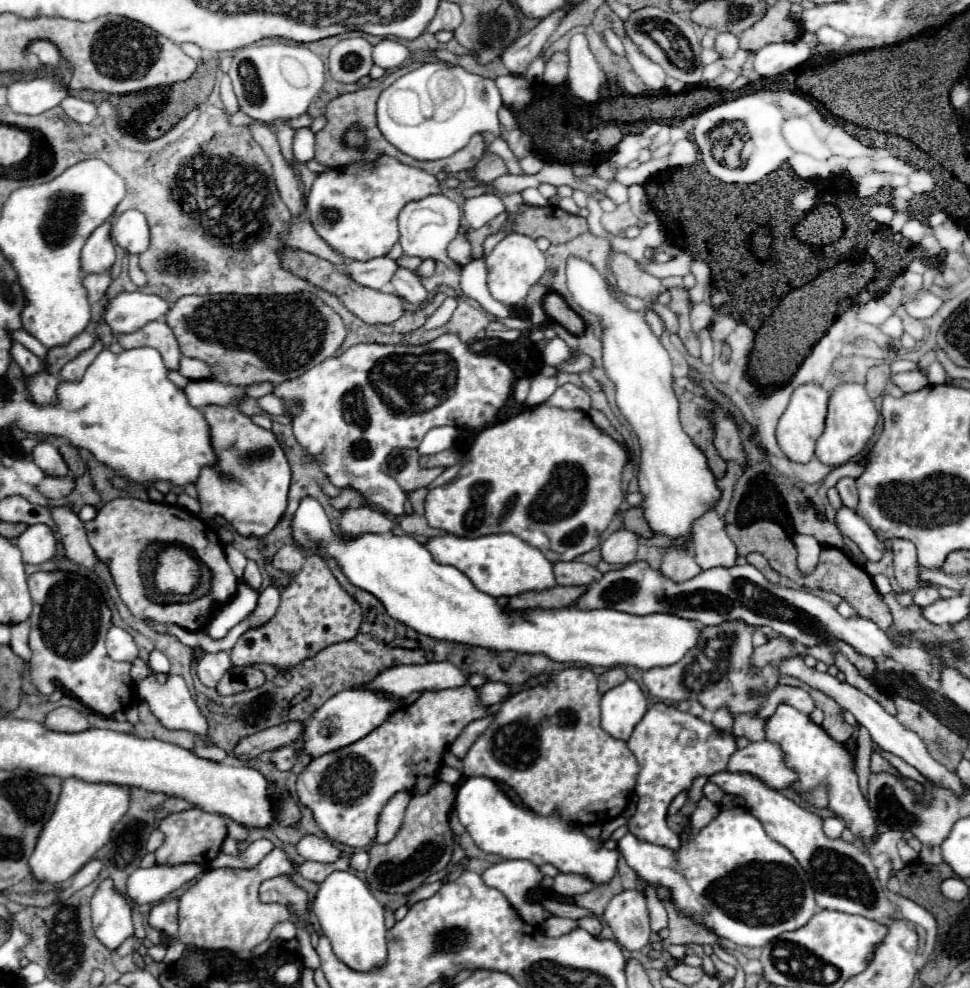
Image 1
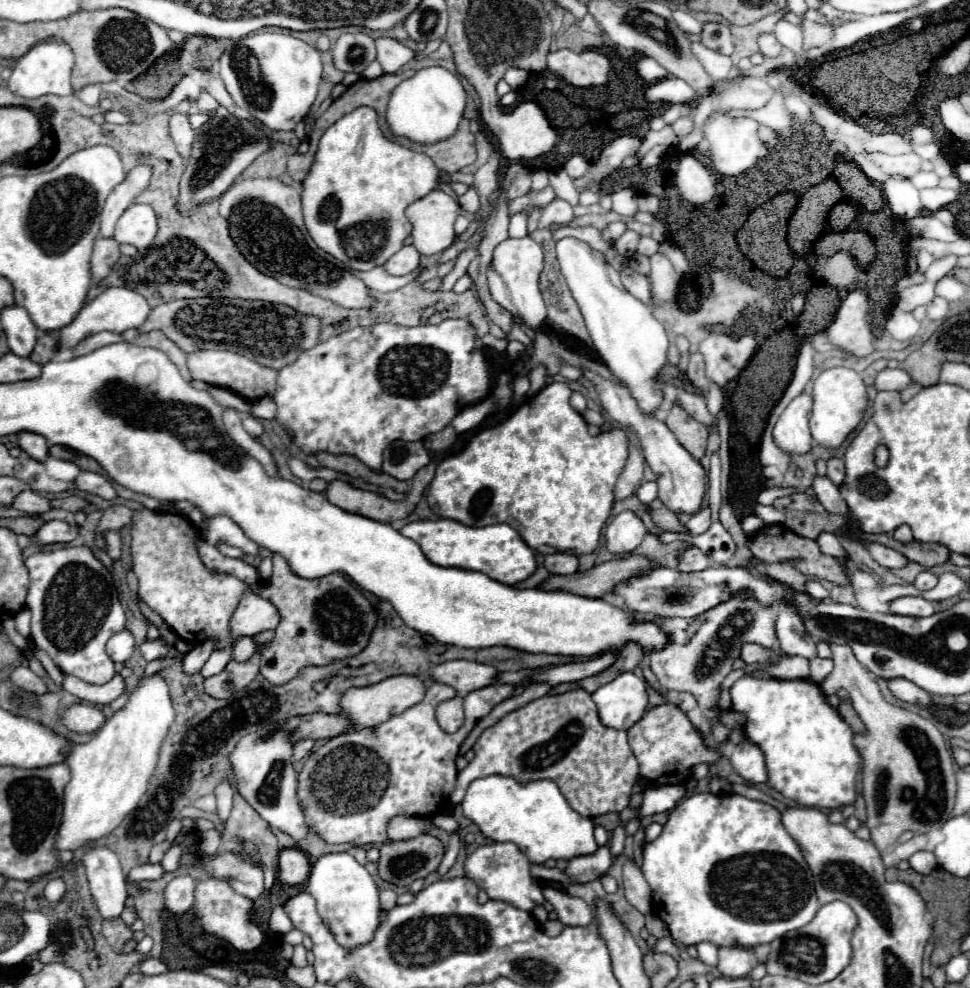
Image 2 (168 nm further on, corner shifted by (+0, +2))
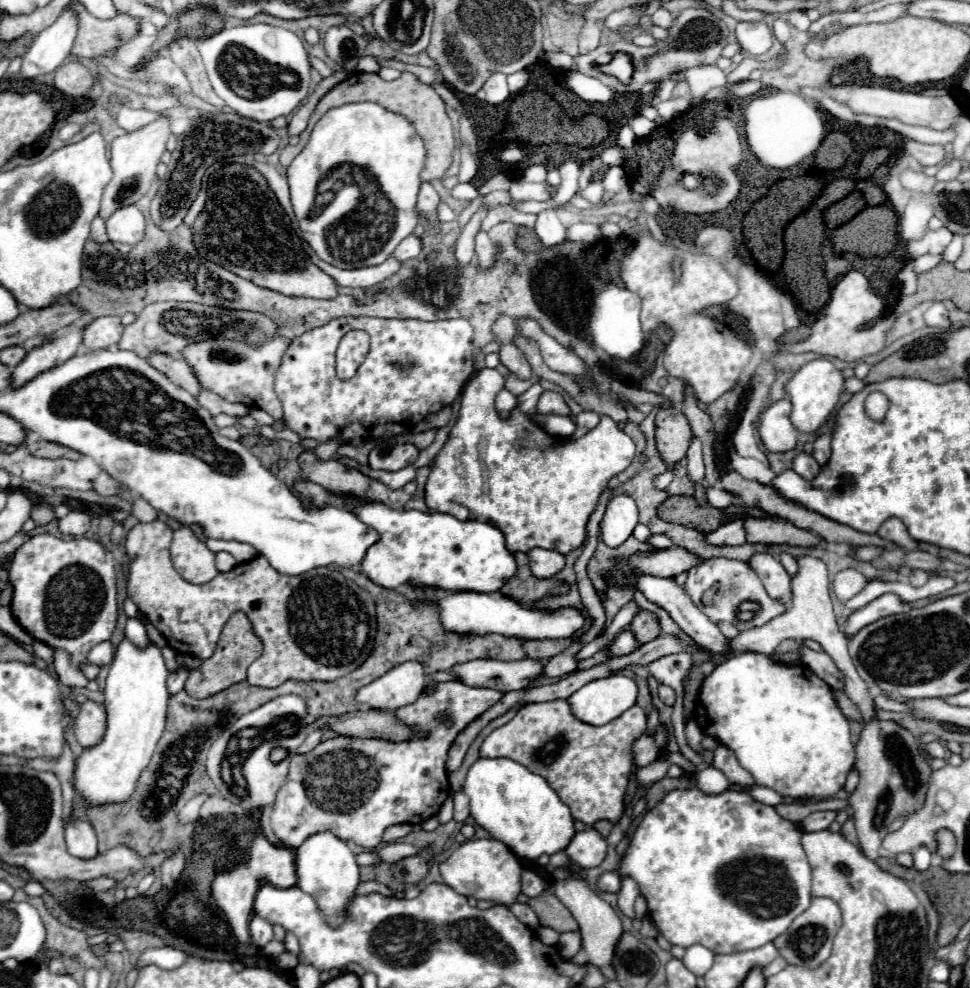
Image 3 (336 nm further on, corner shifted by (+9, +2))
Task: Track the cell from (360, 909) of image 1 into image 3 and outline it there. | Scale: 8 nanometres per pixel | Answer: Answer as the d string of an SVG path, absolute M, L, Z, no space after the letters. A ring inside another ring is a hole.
M324 831L320 835L312 835L312 839L306 839L294 851L294 855L298 887L316 899L318 909L328 925L340 927L348 919L348 903L352 903L356 895L354 891L360 885L360 867L354 861L354 853L342 839Z

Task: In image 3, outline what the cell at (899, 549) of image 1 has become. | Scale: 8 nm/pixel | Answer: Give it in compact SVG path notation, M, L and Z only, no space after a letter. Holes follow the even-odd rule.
M896 517L888 519L882 523L882 527L878 529L878 535L882 539L888 539L888 541L894 541L898 547L906 549L906 551L916 551L918 550L918 543L908 535L904 523Z

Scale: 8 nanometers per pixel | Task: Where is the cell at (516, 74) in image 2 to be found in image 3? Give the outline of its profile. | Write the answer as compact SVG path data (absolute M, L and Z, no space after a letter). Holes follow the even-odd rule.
M518 71L518 73L508 75L508 87L510 87L512 93L522 91L526 87L526 83L528 83L528 73L526 71Z

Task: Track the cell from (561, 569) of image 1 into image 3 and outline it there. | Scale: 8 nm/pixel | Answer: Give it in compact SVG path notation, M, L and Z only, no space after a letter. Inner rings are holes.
M532 549L528 553L528 557L530 557L532 573L540 579L554 577L566 565L566 557L560 555L558 551L550 551L550 549Z

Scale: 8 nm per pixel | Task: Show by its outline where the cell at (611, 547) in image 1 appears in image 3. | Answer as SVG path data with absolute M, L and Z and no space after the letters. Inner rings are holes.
M618 495L608 501L600 523L600 537L608 547L620 547L638 525L638 509L632 497Z

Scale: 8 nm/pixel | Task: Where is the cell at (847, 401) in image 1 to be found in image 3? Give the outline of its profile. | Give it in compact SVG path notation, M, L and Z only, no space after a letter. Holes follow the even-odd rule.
M816 359L800 367L800 371L788 381L786 391L792 401L792 423L802 433L816 433L832 415L836 409L840 395L844 389L844 377L842 373L828 361L828 359Z

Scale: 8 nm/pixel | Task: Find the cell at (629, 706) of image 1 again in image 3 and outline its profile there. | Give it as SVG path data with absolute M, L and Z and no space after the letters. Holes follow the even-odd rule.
M614 673L586 683L568 697L572 713L590 725L606 725L636 705L638 687L634 679Z

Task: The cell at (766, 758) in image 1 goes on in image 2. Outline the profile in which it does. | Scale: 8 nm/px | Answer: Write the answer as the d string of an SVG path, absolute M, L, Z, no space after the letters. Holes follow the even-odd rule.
M741 741L739 745L735 745L735 751L731 755L731 765L749 783L757 785L757 783L767 781L763 753L757 745L753 745L749 741Z

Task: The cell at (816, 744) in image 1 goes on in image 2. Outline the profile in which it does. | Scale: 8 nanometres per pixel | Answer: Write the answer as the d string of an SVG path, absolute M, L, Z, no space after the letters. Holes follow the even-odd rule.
M747 675L733 683L731 703L733 711L745 715L745 737L765 755L769 787L803 807L815 809L837 809L855 801L859 753L853 747L853 729L827 703L819 683Z

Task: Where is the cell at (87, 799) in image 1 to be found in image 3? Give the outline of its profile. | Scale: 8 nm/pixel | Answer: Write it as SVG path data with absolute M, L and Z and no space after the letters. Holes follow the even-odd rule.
M128 639L116 647L114 661L106 679L106 731L100 743L86 747L74 761L72 785L84 807L124 803L134 793L140 773L148 767L156 743L166 727L166 707L170 693L166 689L168 669L156 645L136 649Z

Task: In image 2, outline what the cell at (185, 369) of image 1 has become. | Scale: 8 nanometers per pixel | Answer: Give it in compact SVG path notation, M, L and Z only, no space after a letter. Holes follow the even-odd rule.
M205 349L205 351L195 351L187 355L189 359L189 369L193 379L205 381L213 387L223 387L229 389L233 393L237 393L239 397L243 397L249 403L255 403L263 397L273 397L275 395L275 381L277 381L277 371L273 371L271 367L259 365L257 361L245 357L245 355L237 355L233 351L213 351L213 349Z

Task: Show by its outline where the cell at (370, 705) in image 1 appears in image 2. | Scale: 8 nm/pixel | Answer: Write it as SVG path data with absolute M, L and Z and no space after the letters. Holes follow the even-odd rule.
M395 675L381 683L375 683L373 687L353 687L341 697L343 715L351 719L355 727L377 727L379 723L385 723L389 717L403 713L405 709L421 703L425 697L423 681L417 675Z

